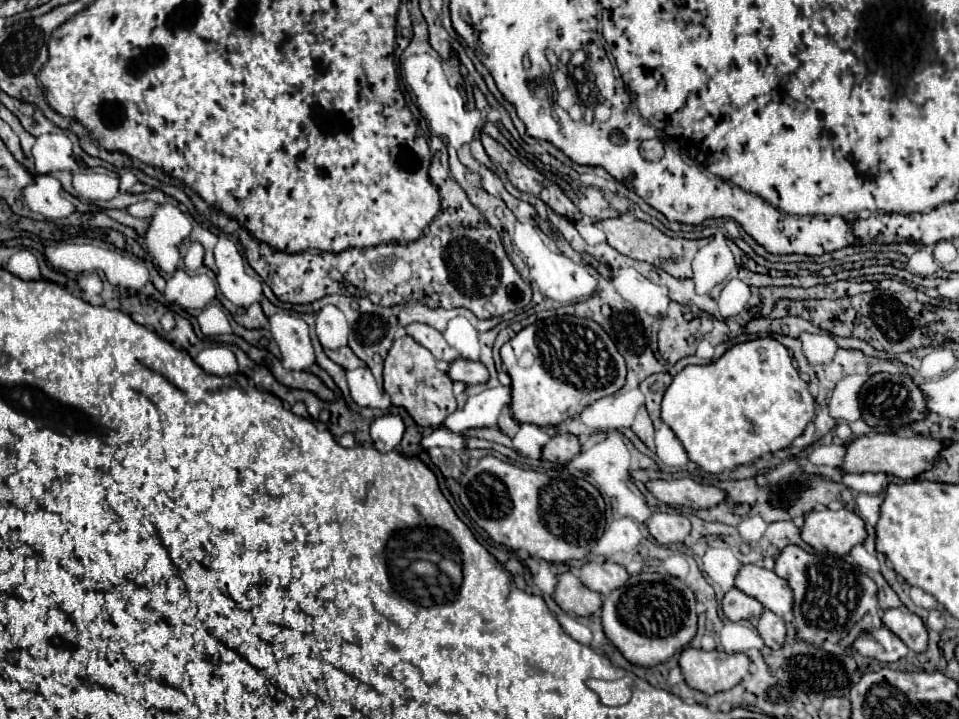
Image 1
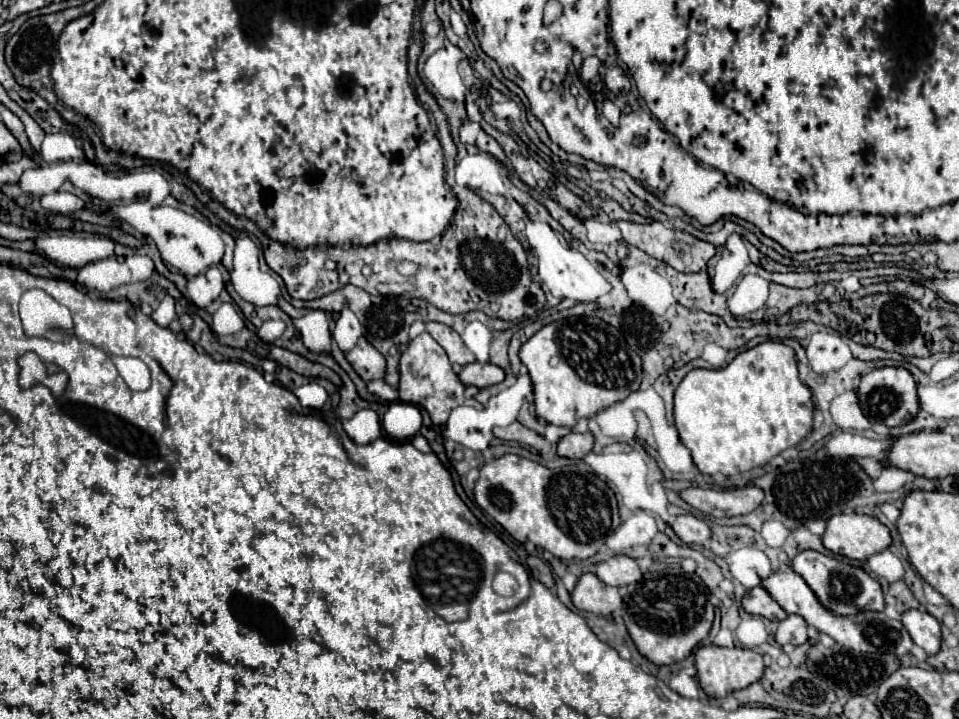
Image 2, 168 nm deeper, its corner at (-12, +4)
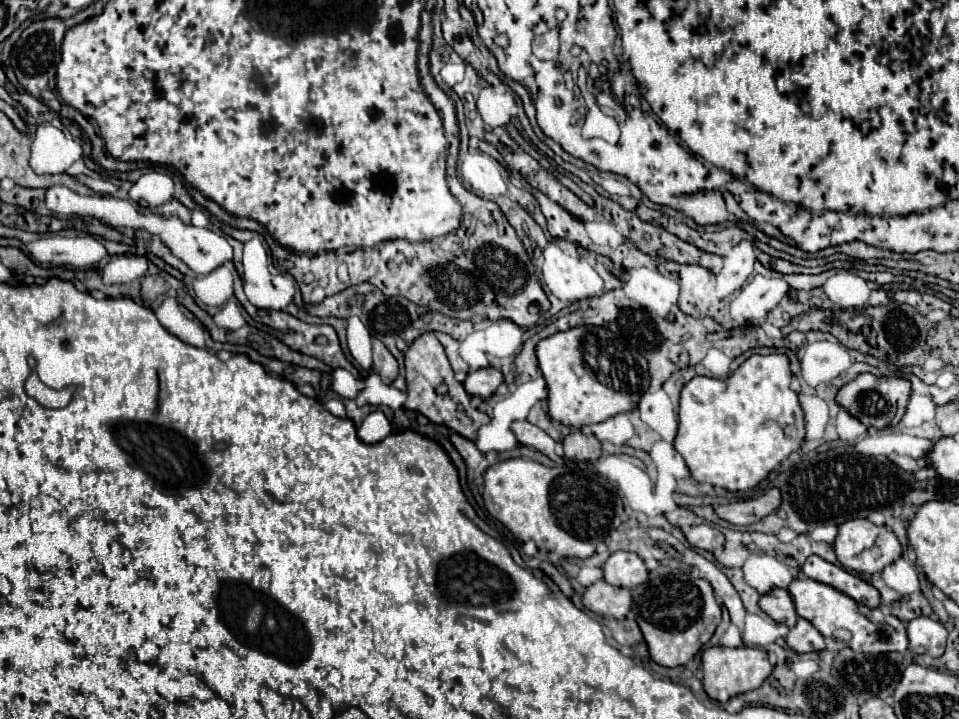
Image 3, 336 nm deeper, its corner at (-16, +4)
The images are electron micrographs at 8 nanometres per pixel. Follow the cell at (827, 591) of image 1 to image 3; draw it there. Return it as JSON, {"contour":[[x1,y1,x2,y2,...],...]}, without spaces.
{"contour":[[810,555,806,559,806,563,802,565,802,573,808,579,814,579,818,583,838,589,840,593,852,597,856,603,862,603,870,609,880,607,880,591,872,583,860,579,858,575,852,575,850,571,842,569,840,565,824,561,818,555]]}

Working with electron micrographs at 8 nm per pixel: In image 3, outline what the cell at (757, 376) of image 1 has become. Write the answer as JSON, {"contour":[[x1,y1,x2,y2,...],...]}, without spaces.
{"contour":[[784,353,752,355,732,375,724,379,694,377,682,389,680,397,680,423,674,439,676,451,686,459,692,477,698,483,712,483,728,491,746,491,760,483,782,459,798,451,804,443,804,411,798,395,790,387,792,371]]}

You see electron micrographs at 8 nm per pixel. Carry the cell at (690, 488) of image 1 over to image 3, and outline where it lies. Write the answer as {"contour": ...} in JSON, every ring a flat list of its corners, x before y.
{"contour":[[768,489,764,495,754,497,754,499,716,505,714,513,732,525,748,525,748,523,756,523,764,515,770,515,772,511,776,511,778,505,780,505,780,491]]}

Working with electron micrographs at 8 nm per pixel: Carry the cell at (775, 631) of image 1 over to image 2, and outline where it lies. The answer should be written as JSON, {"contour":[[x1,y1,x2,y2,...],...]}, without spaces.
{"contour":[[788,615,778,625,776,641,780,645,804,645,808,641,808,625,806,625,806,621,800,615]]}

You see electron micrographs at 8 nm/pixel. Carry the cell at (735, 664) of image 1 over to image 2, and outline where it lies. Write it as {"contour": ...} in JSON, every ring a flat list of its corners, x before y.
{"contour":[[708,645,708,647,696,649,696,669,698,669,696,677,698,677,698,683,704,689,704,693,708,697,722,699,736,689,744,689,744,687,756,683,762,677,764,659,762,659,760,653,756,653,752,649,744,649,744,647,728,649,728,647]]}

